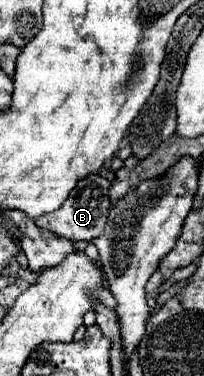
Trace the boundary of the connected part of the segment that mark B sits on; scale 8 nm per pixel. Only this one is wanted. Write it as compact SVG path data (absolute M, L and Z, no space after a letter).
M89 174L87 178L83 178L83 182L85 182L83 192L77 188L75 192L69 194L69 198L61 204L61 208L57 208L51 214L45 214L45 216L37 218L35 220L37 228L49 230L55 236L61 236L61 238L67 238L67 240L73 240L73 242L79 242L79 240L91 242L93 238L97 238L103 232L103 226L105 226L105 220L107 220L107 212L111 208L111 200L109 200L111 182L105 180L99 174Z

